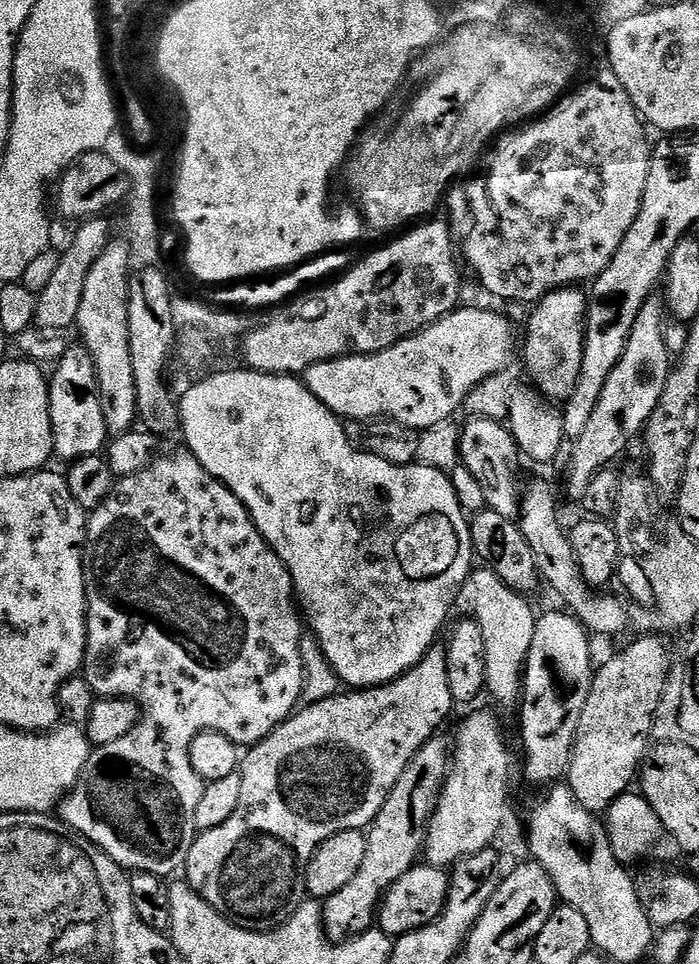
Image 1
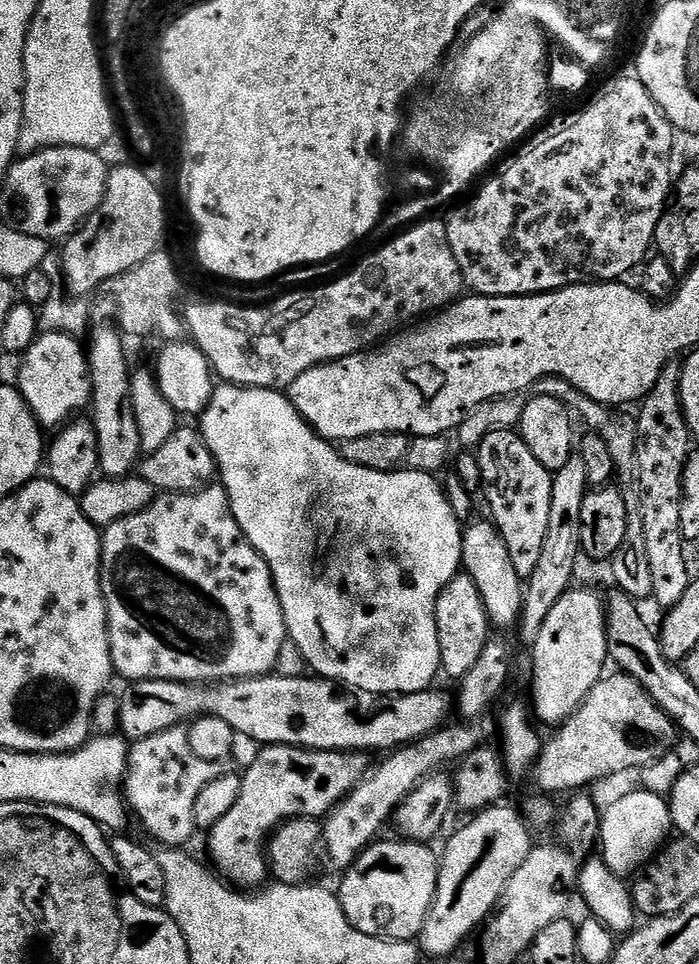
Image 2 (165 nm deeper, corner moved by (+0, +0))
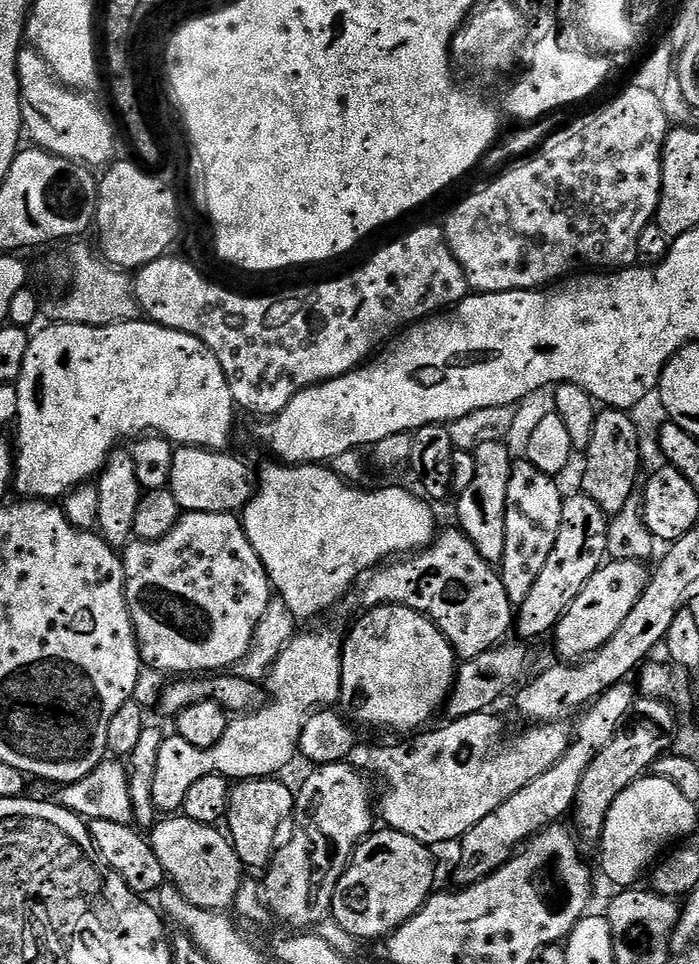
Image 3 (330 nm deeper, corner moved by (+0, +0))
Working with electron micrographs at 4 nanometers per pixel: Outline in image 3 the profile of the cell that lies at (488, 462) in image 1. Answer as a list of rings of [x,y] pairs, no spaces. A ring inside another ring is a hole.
[[[526,458],[513,463],[510,474],[510,486],[506,490],[508,505],[506,506],[506,550],[502,554],[498,571],[502,578],[502,586],[506,586],[506,594],[513,606],[526,602],[526,594],[534,587],[538,574],[542,574],[542,566],[546,566],[546,558],[550,558],[550,550],[554,550],[554,542],[558,539],[558,526],[562,523],[562,502],[565,493],[560,492],[553,477],[542,474]]]

